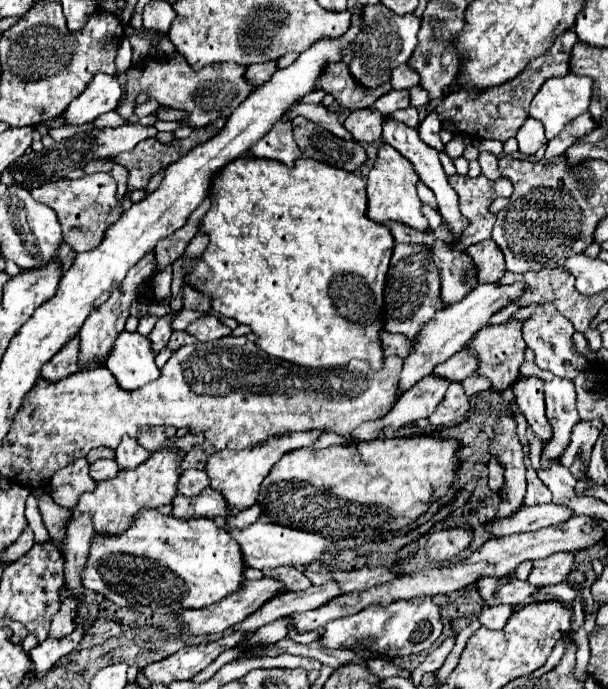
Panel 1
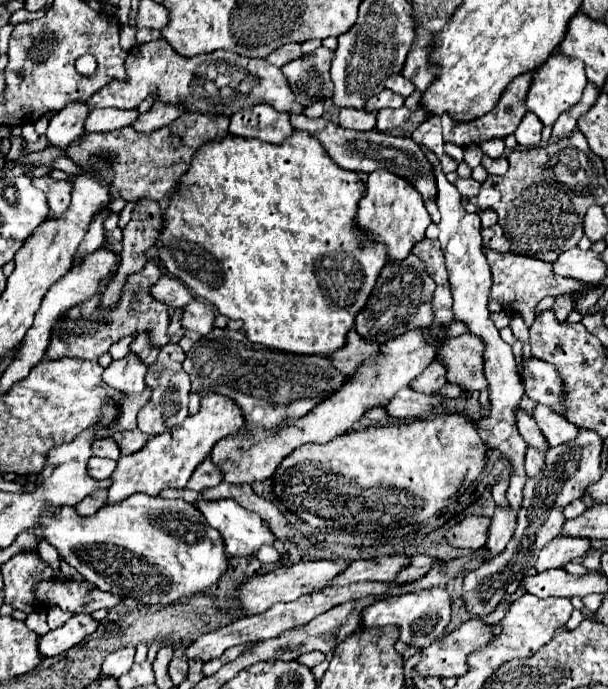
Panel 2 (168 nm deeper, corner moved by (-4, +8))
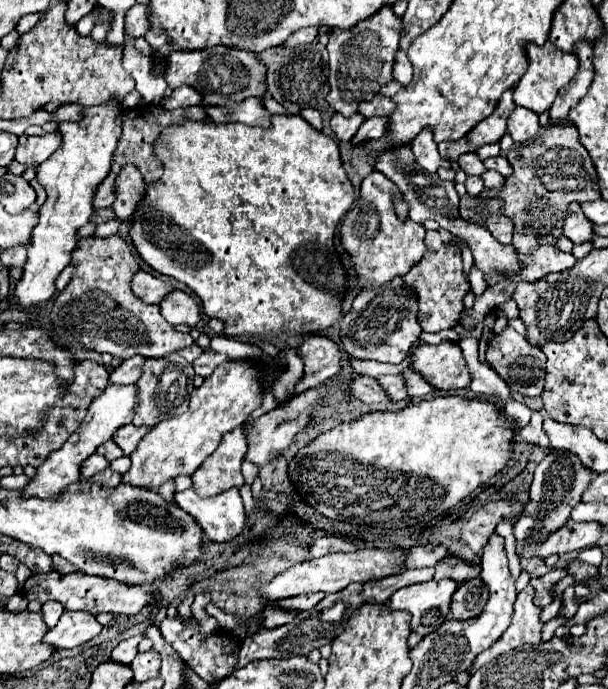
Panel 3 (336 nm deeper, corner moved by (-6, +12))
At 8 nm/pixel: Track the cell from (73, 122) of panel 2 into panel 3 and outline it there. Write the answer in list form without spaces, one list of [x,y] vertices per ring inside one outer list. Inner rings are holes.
[[[58,130],[46,132],[40,136],[18,136],[18,148],[16,148],[16,158],[20,164],[32,166],[32,164],[42,164],[48,160],[58,148],[62,146],[62,134]]]

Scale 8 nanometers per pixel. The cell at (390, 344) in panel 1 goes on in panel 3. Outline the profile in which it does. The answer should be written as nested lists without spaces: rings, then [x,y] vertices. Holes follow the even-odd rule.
[[[308,336],[298,346],[298,354],[304,358],[304,378],[296,386],[296,394],[320,386],[340,370],[342,350],[328,336]]]

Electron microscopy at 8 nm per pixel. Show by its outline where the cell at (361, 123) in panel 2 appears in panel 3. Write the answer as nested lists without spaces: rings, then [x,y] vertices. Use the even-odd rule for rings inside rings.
[[[334,114],[332,120],[330,120],[330,126],[340,140],[352,140],[362,122],[364,122],[362,114],[354,114],[354,116],[348,116],[348,118],[342,116],[342,114]]]

